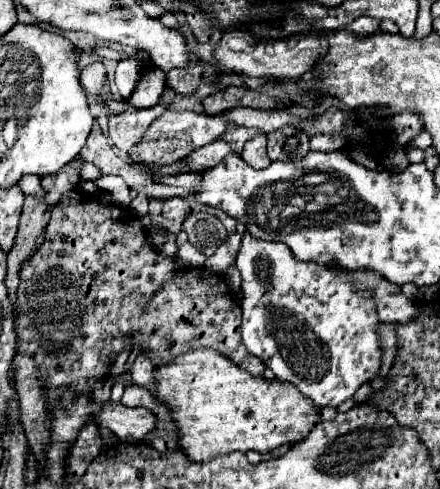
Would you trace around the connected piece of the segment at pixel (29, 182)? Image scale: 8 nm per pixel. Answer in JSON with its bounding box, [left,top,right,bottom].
[18,176,44,198]

